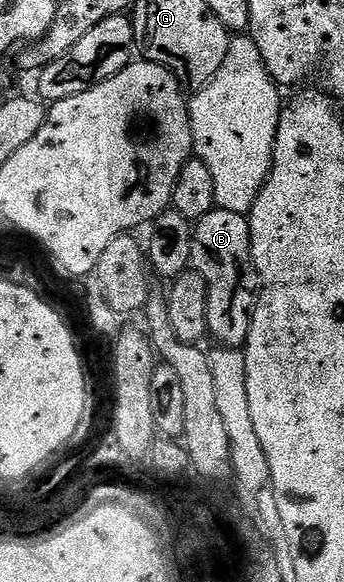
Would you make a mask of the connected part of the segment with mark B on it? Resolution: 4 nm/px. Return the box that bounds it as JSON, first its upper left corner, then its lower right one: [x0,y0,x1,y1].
[191,207,261,347]

